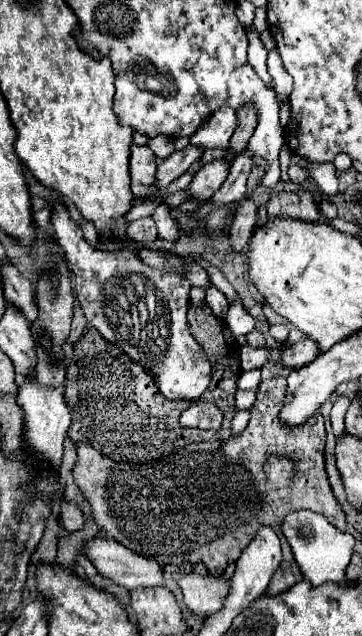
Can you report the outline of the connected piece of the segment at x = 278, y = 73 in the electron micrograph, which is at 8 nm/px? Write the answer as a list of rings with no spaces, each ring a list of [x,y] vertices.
[[[273,48],[273,50],[269,52],[267,66],[269,66],[271,78],[275,80],[275,92],[279,92],[281,96],[289,96],[289,94],[291,94],[291,88],[293,88],[293,78],[291,78],[291,74],[285,70],[277,48]]]

